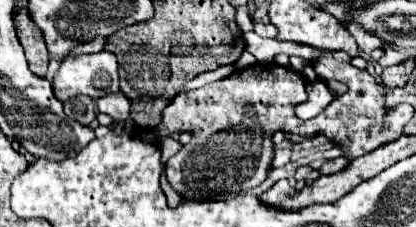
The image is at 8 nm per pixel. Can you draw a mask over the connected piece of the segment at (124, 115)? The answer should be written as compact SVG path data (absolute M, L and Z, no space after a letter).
M121 92L117 94L109 94L97 100L97 109L100 113L109 115L114 122L120 124L130 117L131 102L121 96Z

